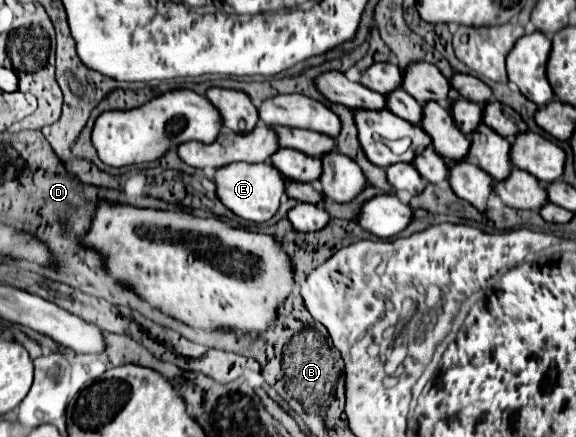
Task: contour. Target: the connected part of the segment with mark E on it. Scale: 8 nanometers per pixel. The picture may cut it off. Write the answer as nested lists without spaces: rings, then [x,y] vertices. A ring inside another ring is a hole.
[[[227,164],[227,168],[217,168],[213,172],[213,182],[217,186],[219,200],[237,216],[251,222],[269,220],[277,212],[281,196],[285,194],[285,180],[273,164]]]

